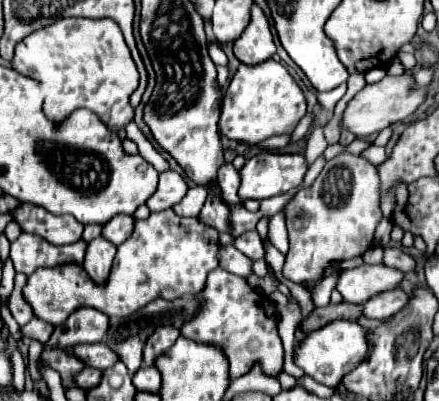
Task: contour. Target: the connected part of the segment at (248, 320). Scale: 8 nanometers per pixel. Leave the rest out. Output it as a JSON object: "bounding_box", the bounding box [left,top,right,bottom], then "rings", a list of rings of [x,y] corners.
{"bounding_box":[180,268,284,380],"rings":[[[216,268],[208,274],[204,290],[194,298],[200,302],[200,308],[184,320],[180,334],[198,344],[220,348],[230,364],[230,380],[250,372],[256,362],[260,362],[262,372],[270,378],[284,372],[284,348],[276,326],[276,306],[268,296],[258,294],[246,278]]]}

